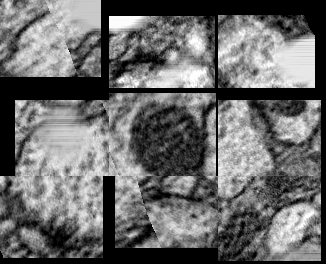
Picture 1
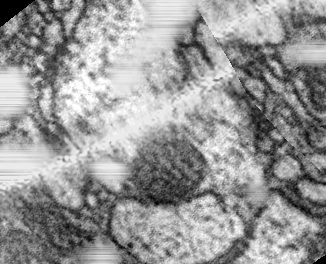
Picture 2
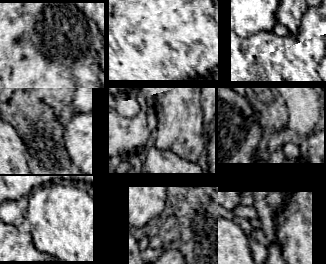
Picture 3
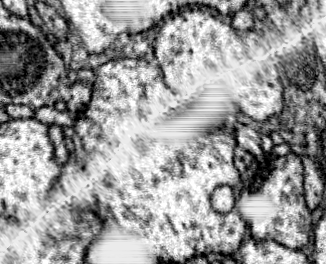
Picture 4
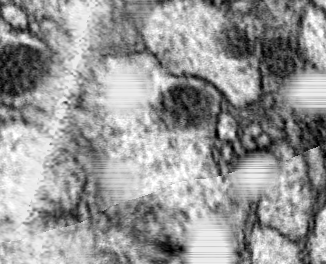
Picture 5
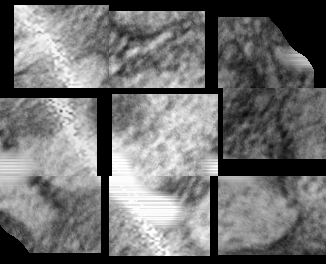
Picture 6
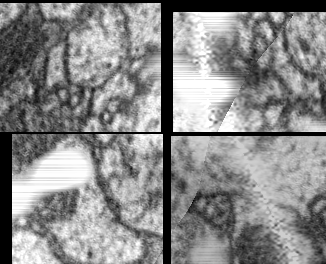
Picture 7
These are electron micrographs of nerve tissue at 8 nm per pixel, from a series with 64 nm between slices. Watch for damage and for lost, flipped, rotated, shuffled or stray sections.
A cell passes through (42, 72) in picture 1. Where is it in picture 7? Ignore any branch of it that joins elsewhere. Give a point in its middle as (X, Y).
(291, 169)

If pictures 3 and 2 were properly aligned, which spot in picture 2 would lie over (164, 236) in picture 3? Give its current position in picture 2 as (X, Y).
(91, 208)

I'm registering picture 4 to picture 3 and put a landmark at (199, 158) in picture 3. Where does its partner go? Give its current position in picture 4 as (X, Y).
(307, 244)

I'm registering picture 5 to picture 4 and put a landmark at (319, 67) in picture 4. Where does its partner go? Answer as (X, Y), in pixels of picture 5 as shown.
(299, 57)

